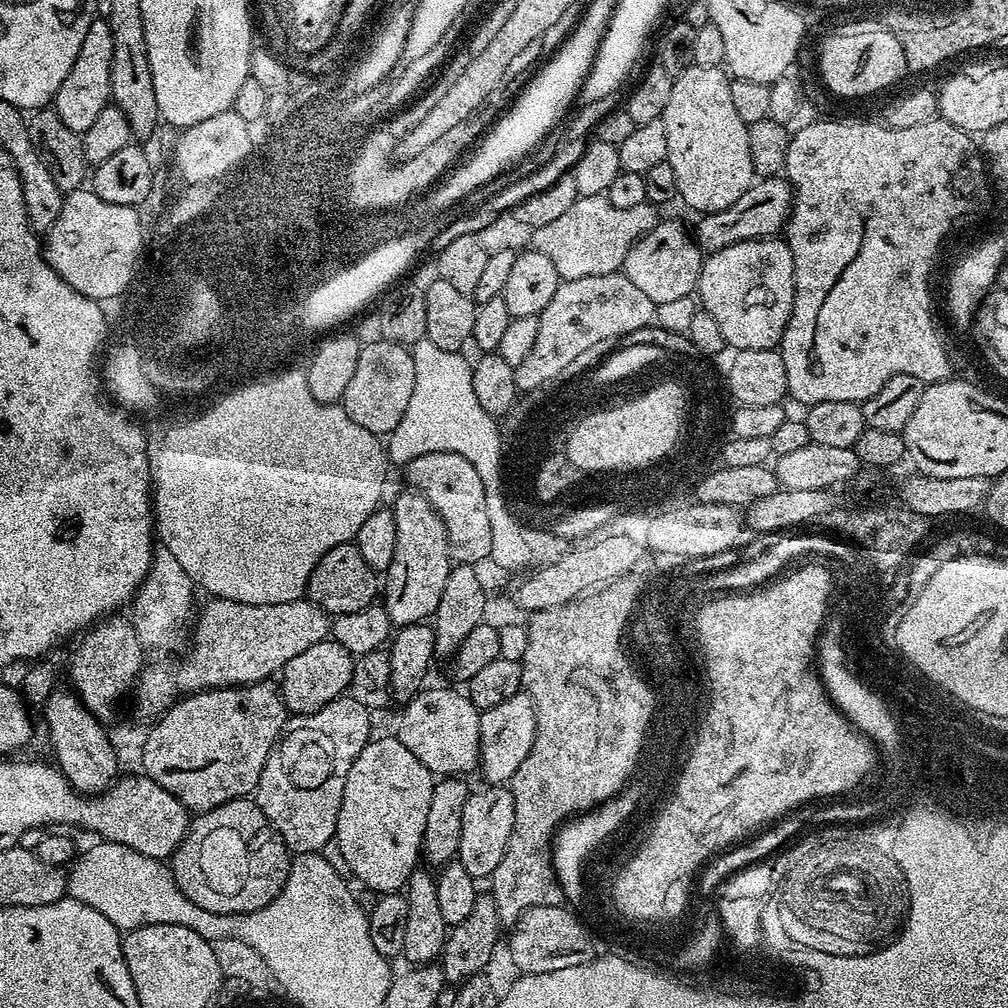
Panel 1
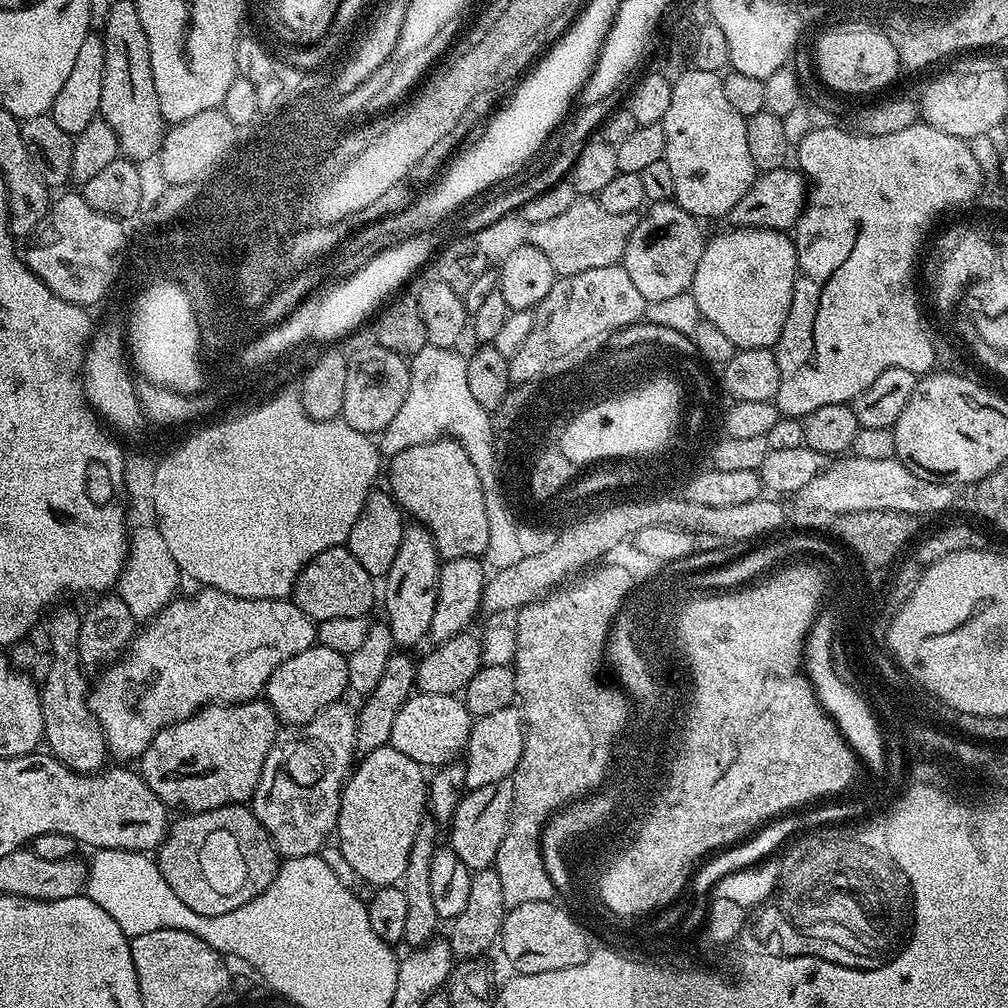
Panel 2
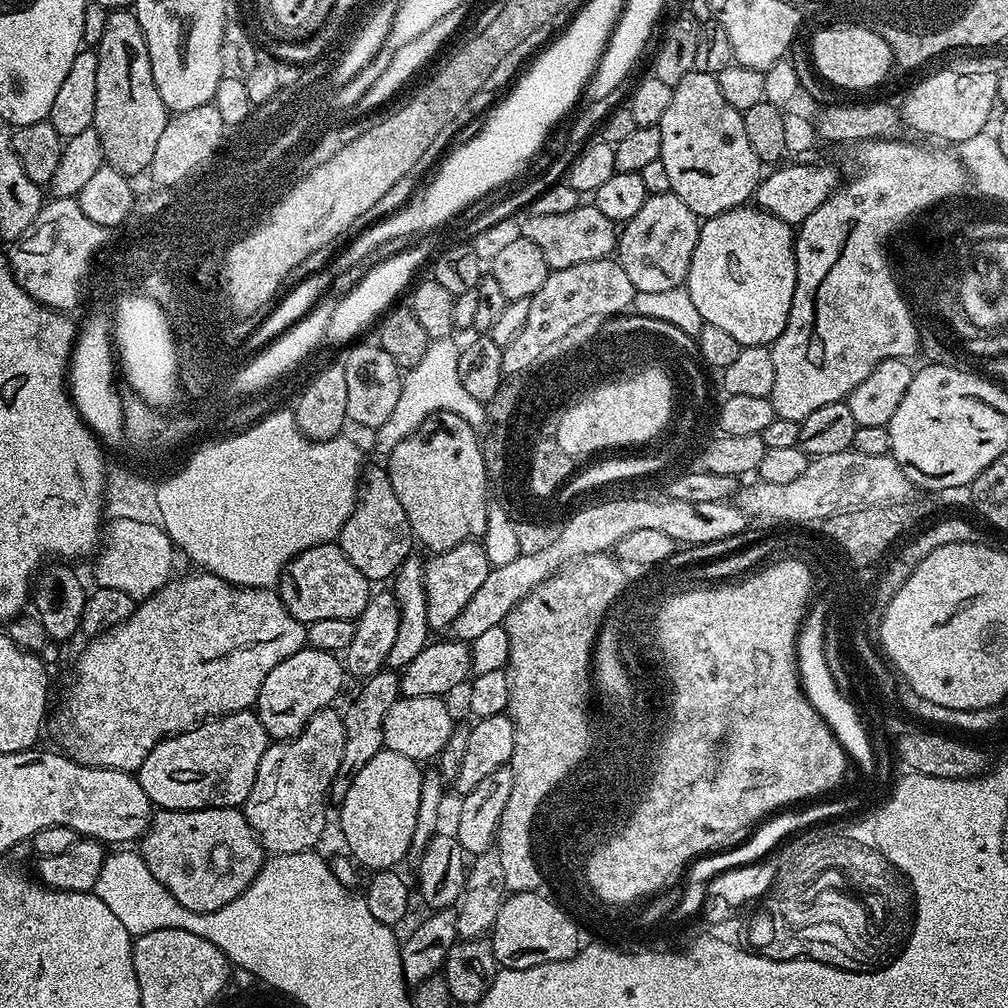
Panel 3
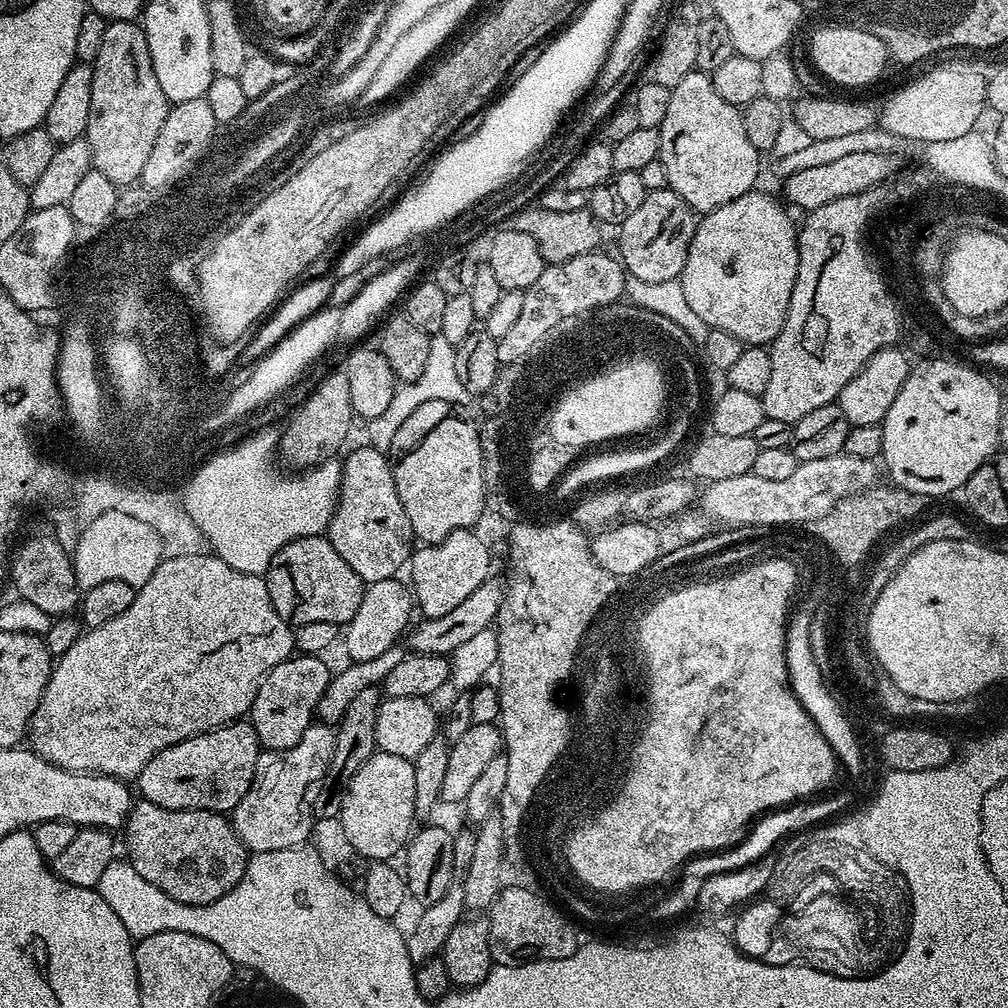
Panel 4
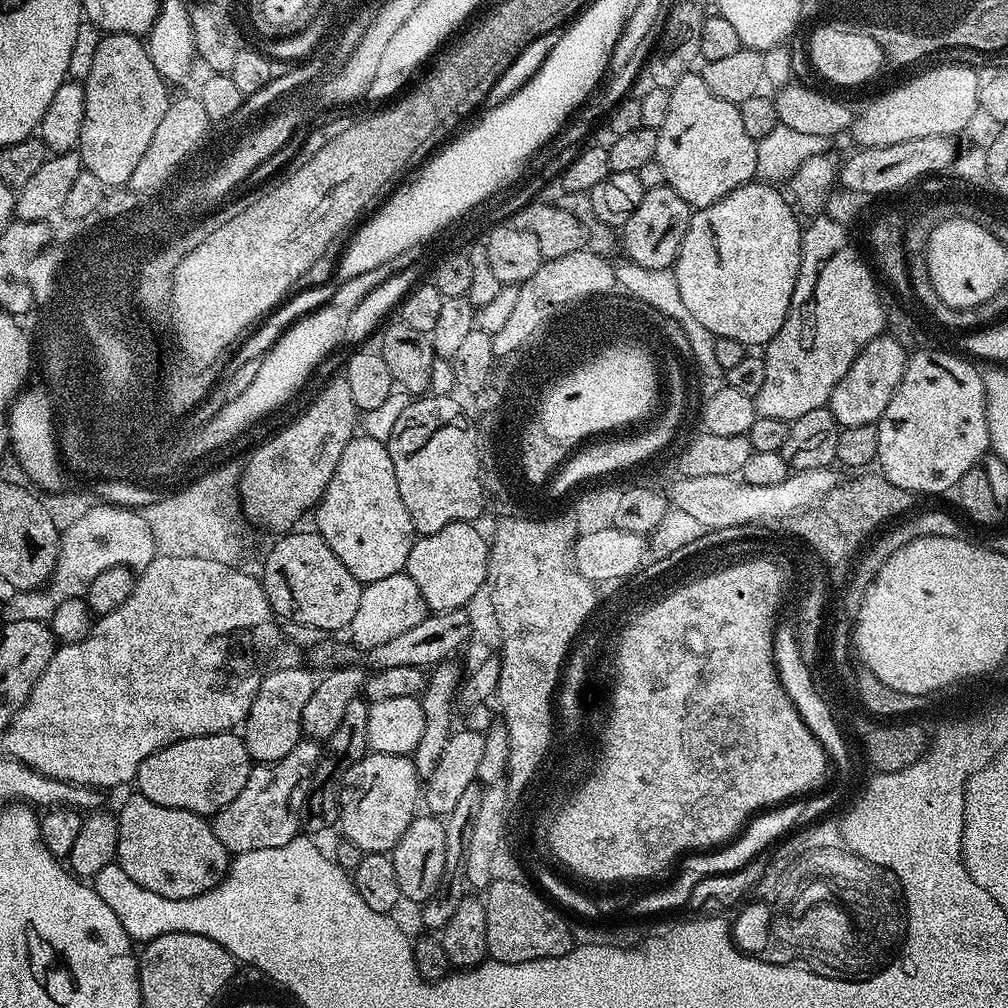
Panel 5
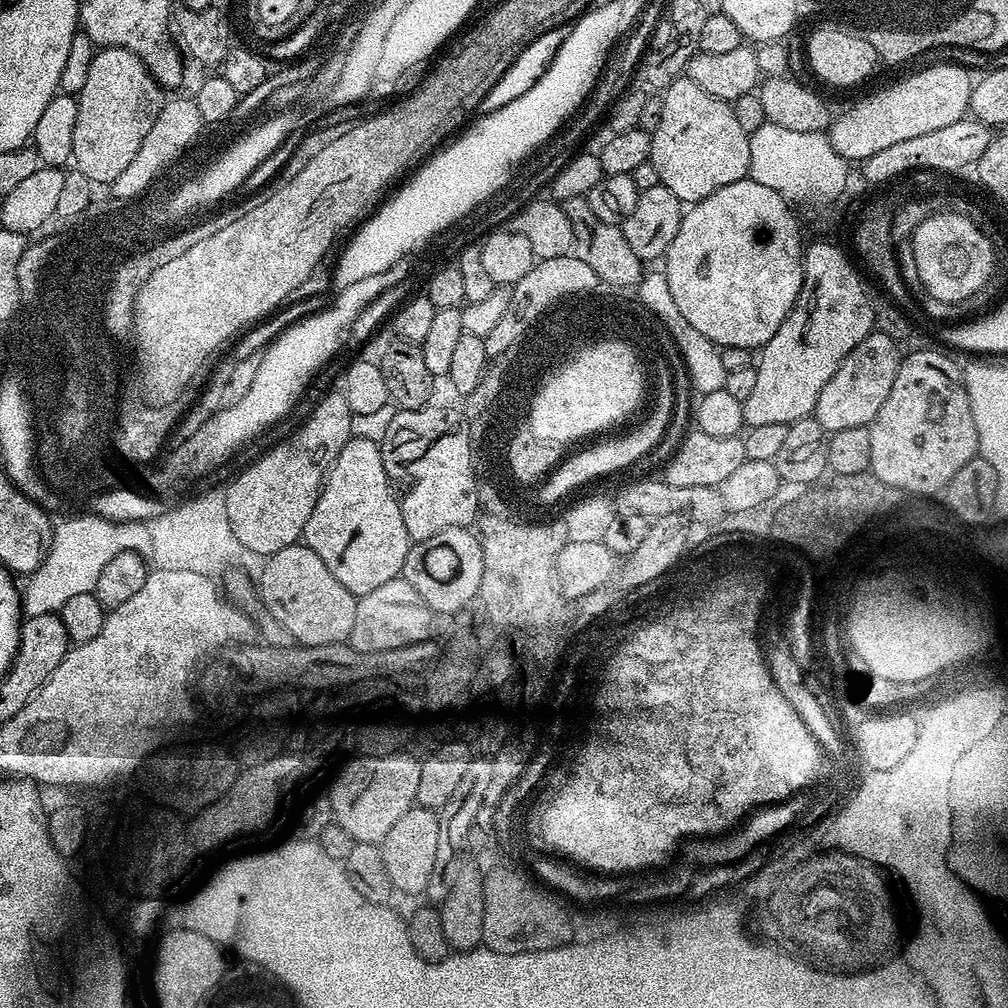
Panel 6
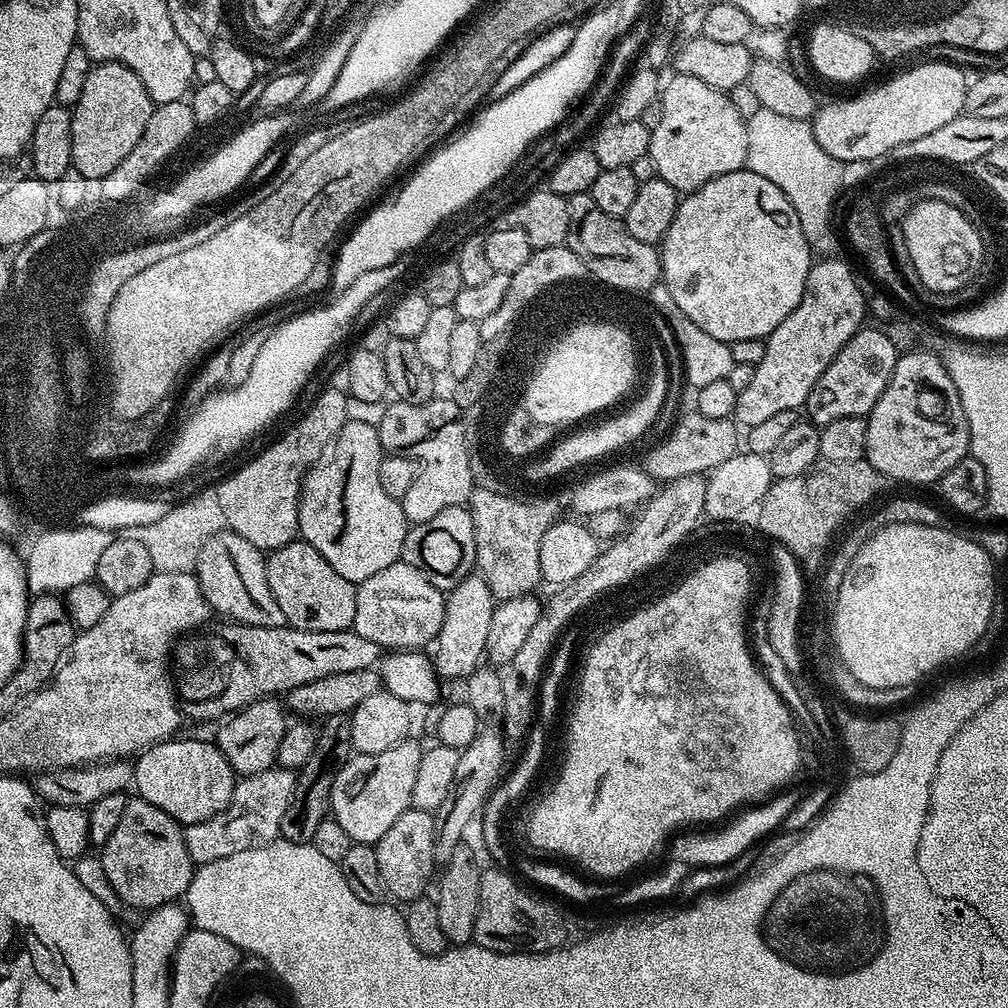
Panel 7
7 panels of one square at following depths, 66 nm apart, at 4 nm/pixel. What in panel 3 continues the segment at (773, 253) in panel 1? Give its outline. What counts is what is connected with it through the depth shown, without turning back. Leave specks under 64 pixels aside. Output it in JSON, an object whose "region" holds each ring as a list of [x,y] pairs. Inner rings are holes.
{"region":[[[755,206],[731,208],[701,223],[686,287],[705,324],[726,330],[742,346],[770,346],[786,330],[795,285],[793,225]]]}

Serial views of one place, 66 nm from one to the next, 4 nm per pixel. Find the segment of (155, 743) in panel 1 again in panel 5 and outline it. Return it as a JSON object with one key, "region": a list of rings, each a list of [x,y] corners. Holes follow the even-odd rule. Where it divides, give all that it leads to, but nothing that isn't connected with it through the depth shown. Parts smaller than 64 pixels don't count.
{"region":[[[235,731],[223,732],[179,740],[150,754],[146,762],[138,766],[134,784],[143,796],[150,798],[150,802],[212,818],[242,794],[253,767],[253,758],[243,739]]]}

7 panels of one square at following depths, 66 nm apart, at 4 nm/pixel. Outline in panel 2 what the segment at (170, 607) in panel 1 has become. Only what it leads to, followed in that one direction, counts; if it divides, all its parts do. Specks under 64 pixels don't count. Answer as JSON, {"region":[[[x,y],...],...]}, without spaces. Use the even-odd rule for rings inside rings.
{"region":[[[149,524],[137,531],[135,529],[129,539],[129,552],[124,569],[116,583],[117,593],[126,602],[130,614],[138,622],[152,619],[175,597],[179,580],[182,580],[182,573],[174,562],[174,556],[167,549],[167,543],[163,541],[159,528]]]}

